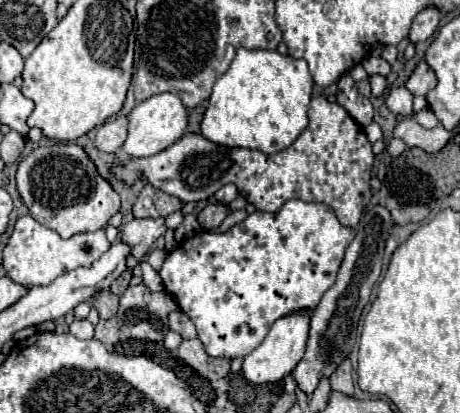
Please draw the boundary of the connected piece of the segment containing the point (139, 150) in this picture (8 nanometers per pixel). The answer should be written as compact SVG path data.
M156 94L146 98L144 102L136 104L134 110L128 114L128 138L124 142L124 152L128 156L134 158L148 158L154 156L158 152L162 152L164 148L168 148L170 144L174 144L176 140L180 140L186 132L188 126L188 110L182 104L180 96L176 94Z

